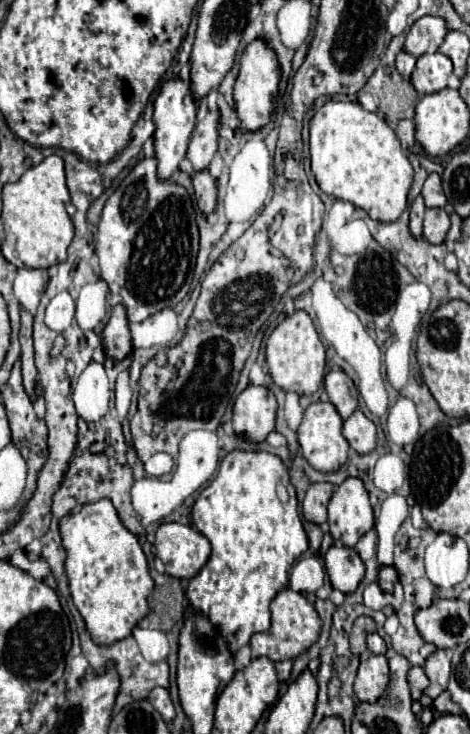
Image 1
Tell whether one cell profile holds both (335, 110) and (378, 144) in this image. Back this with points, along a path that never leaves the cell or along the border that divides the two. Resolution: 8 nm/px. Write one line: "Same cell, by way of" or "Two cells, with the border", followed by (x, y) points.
Same cell, by way of (350, 131)

